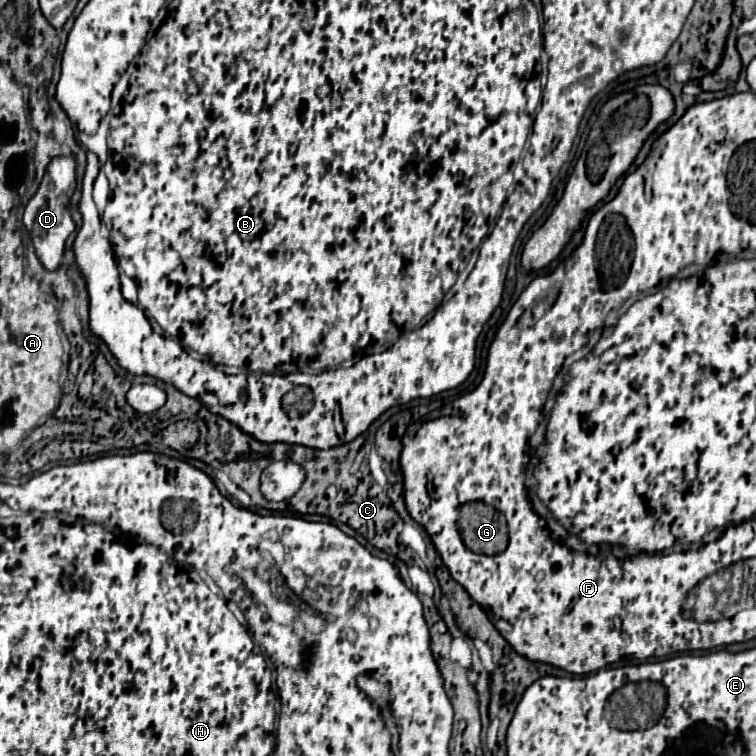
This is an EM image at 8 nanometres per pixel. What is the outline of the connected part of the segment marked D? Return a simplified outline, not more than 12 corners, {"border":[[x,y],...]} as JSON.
{"border":[[75,155],[53,157],[23,223],[37,257],[59,267],[75,231]]}

